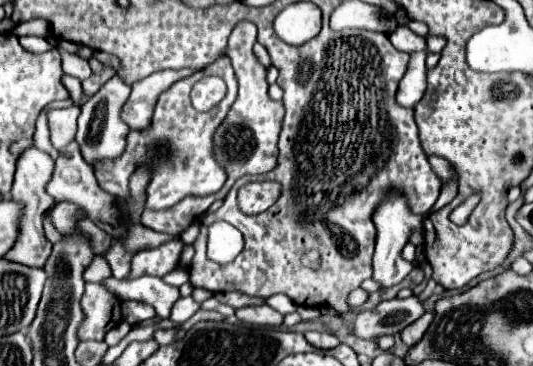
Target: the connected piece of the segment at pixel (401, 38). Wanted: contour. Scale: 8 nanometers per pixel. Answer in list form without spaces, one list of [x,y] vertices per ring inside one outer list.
[[[398,26],[392,34],[390,34],[390,42],[394,44],[396,50],[402,52],[416,52],[416,50],[426,50],[426,38],[414,34],[412,30],[408,30],[406,26]]]

